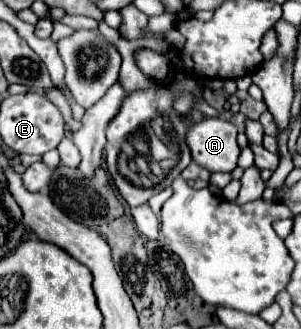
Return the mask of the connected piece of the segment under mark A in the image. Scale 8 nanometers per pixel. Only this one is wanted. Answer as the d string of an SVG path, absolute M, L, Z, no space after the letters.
M203 118L199 124L189 126L187 144L193 160L209 172L231 172L237 166L237 158L241 152L237 146L237 128L223 118Z

